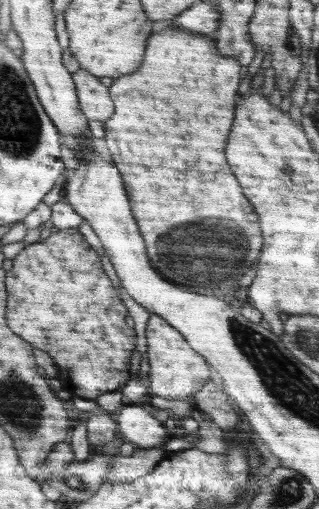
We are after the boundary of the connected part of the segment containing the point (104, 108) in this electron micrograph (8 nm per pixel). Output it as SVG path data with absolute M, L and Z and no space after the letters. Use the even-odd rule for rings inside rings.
M82 68L75 71L73 76L76 87L79 88L80 108L84 116L102 123L110 119L110 115L114 113L114 105L108 89L100 83L100 77Z

